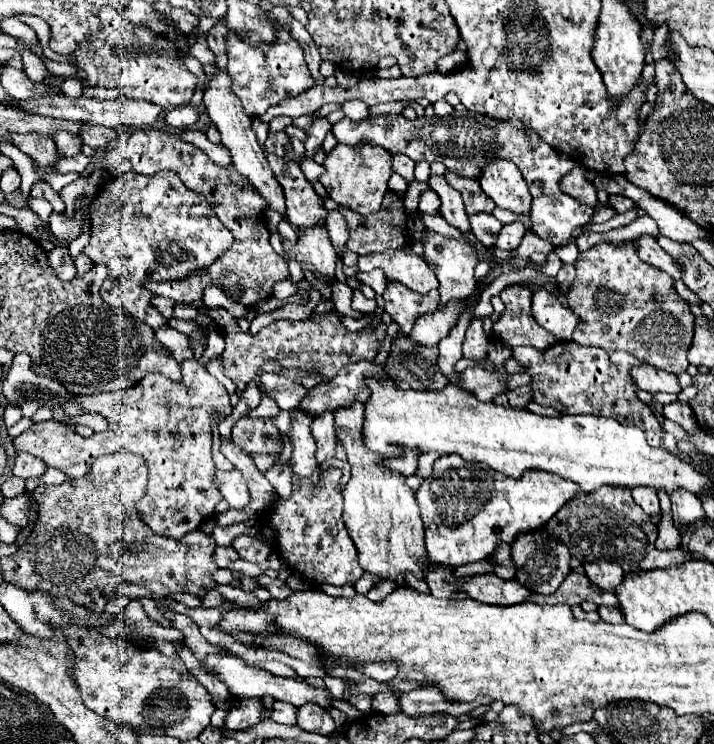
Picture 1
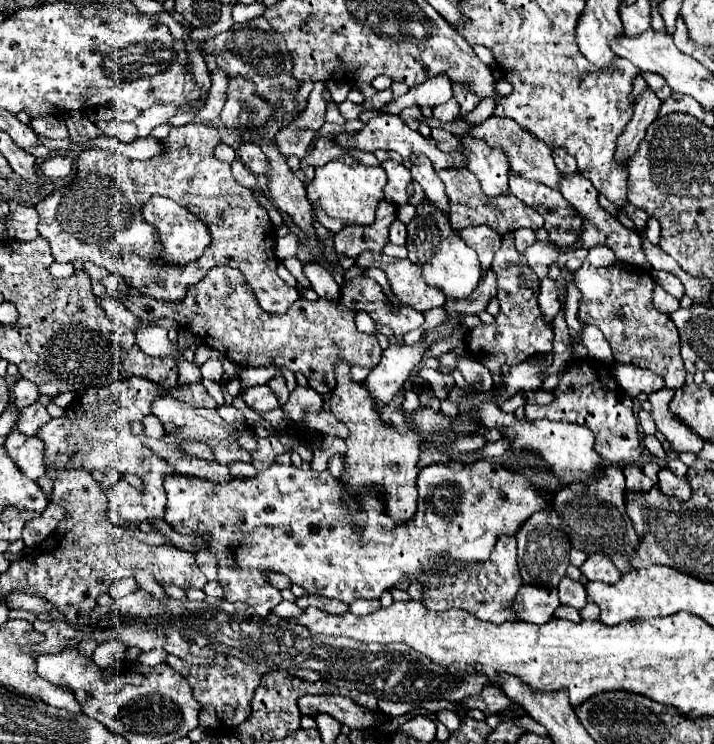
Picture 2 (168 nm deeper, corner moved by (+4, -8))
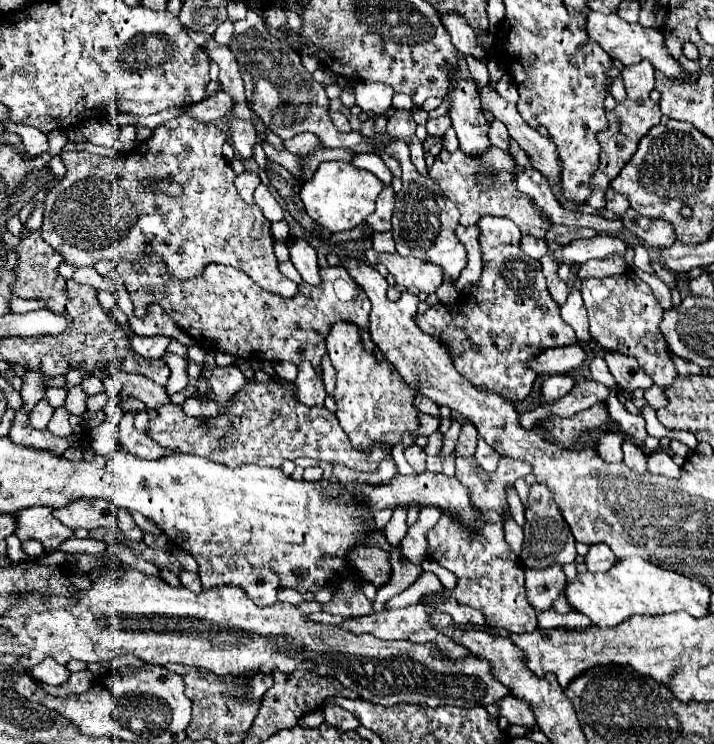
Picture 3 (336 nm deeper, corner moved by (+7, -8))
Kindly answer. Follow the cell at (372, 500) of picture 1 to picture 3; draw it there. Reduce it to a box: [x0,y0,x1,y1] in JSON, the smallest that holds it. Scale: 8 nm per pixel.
[327,324,419,456]

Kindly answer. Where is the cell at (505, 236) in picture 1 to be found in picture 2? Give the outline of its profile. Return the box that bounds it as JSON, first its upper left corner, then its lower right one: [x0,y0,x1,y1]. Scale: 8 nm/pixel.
[514,228,536,252]

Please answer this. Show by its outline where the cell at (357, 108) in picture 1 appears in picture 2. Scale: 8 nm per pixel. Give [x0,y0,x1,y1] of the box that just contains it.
[384,76,452,114]

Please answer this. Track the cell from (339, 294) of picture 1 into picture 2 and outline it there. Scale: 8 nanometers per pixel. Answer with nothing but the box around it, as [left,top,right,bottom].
[304,262,340,300]

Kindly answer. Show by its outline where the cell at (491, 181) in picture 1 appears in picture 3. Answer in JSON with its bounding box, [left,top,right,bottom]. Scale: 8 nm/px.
[449,80,493,156]

